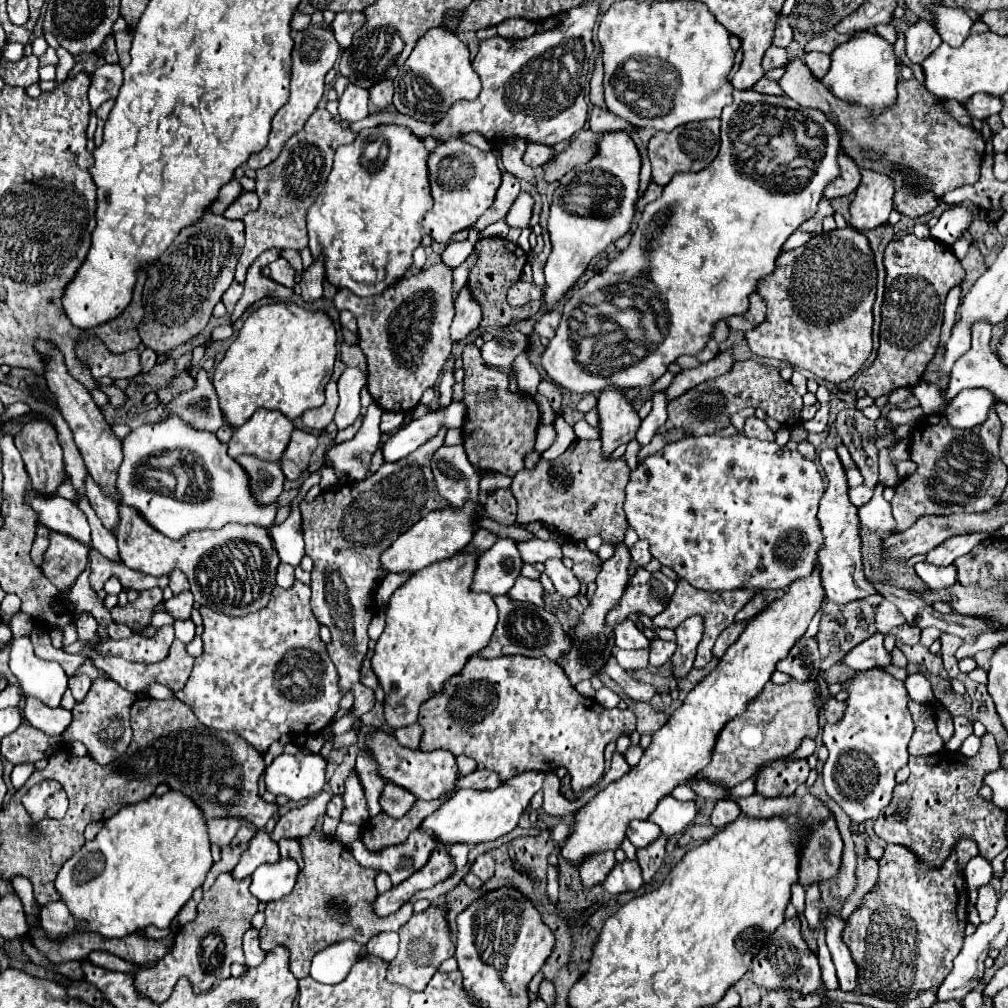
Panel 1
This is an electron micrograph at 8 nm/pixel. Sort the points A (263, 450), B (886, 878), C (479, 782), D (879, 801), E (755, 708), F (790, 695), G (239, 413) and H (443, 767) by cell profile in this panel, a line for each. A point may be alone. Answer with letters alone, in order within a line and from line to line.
A
B
C
D
E F
G
H

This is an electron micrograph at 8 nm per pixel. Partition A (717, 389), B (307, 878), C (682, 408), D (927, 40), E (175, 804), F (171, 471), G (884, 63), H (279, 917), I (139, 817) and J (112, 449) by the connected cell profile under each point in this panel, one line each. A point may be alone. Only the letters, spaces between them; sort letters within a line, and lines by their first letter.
A C
B H
D
E I
F
G
J

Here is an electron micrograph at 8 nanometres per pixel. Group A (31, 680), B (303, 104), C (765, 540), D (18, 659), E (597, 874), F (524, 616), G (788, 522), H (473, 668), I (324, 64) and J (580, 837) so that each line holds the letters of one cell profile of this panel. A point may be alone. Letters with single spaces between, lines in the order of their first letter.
A D
B I
C G
E
F
H
J

